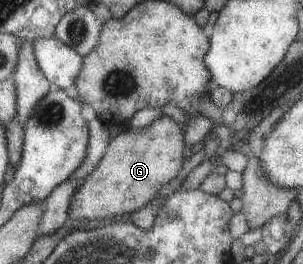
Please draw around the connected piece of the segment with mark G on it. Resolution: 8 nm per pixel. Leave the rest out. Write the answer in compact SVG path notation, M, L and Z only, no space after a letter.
M167 115L158 116L142 128L129 127L110 140L99 163L83 178L83 183L72 195L68 216L71 219L96 220L138 210L148 204L160 188L176 178L182 162L187 157L187 151L182 127Z

